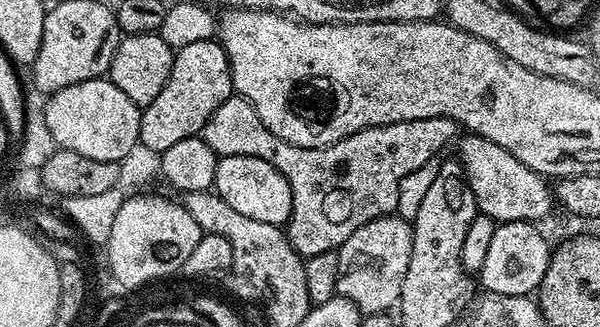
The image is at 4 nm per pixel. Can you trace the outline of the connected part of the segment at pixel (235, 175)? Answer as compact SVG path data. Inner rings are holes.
M230 155L219 158L212 189L241 215L259 219L261 223L287 226L292 210L292 188L290 183L286 183L286 175L282 175L278 167L266 163L266 159L258 159L254 155Z

